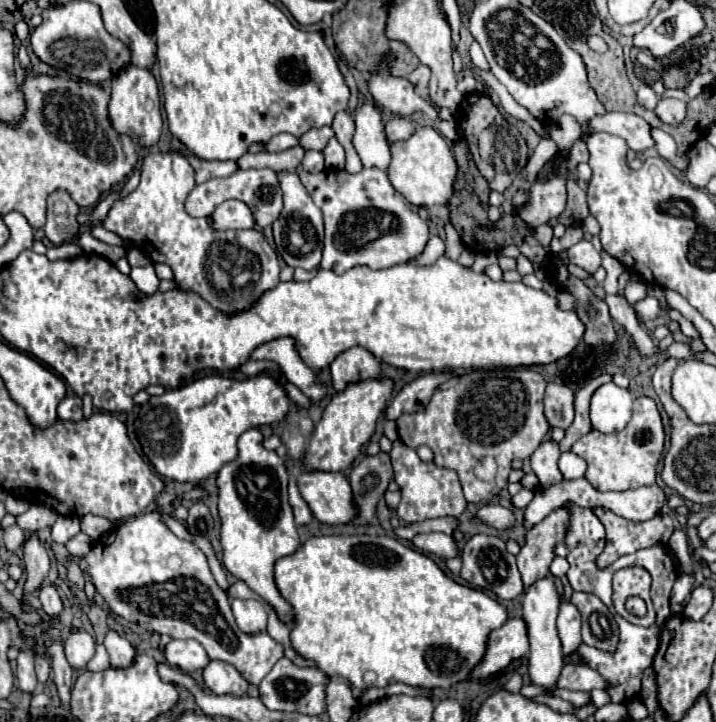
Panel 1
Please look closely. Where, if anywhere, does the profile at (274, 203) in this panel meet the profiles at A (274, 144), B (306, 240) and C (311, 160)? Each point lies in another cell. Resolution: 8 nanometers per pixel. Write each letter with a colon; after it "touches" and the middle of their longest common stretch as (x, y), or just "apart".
A: apart
B: touches (282, 197)
C: apart

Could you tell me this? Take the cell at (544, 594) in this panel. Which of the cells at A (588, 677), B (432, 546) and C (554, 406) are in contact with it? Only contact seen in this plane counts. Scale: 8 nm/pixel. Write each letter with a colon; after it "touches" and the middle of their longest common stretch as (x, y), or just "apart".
A: touches (559, 674)
B: apart
C: apart

